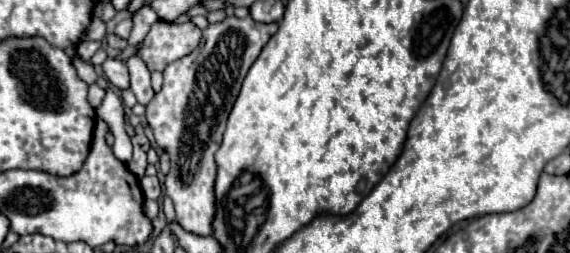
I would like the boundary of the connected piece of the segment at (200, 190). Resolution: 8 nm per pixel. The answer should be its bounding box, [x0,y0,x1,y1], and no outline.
[147,16,277,236]

